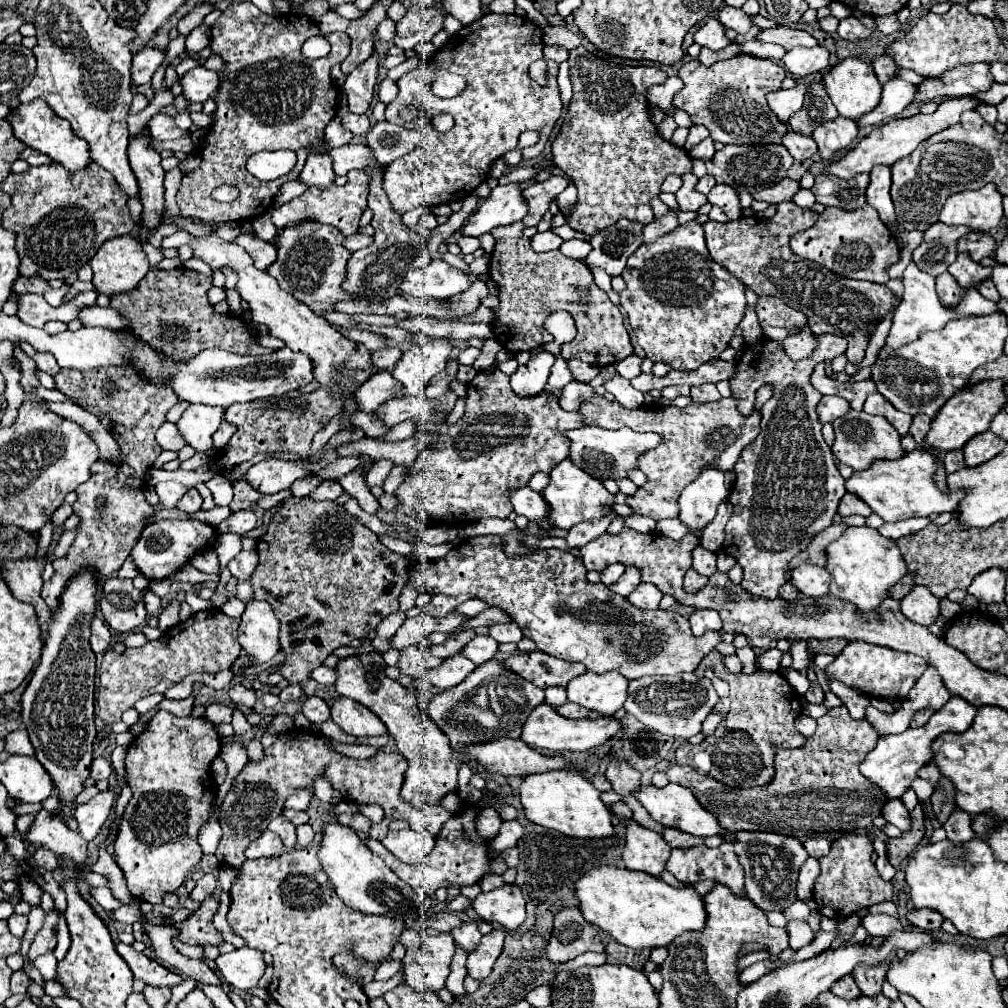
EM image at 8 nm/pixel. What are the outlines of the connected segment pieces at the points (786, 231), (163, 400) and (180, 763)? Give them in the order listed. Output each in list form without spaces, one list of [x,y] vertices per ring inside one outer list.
[[[785,201],[777,205],[773,219],[751,215],[729,223],[707,221],[703,229],[709,255],[715,263],[733,273],[759,297],[775,295],[789,307],[799,309],[807,317],[811,331],[843,335],[849,341],[845,353],[847,359],[851,363],[859,363],[865,357],[865,349],[875,327],[885,319],[887,313],[899,307],[899,299],[885,285],[845,279],[831,273],[823,265],[797,257],[789,249],[789,237],[815,225],[817,217],[819,213],[813,209],[803,209],[793,201]]]
[[[61,369],[55,377],[55,389],[71,397],[77,405],[95,413],[97,417],[107,415],[111,419],[111,429],[119,445],[119,461],[97,461],[91,467],[91,477],[75,489],[77,501],[73,513],[81,519],[77,525],[77,535],[67,555],[53,561],[55,573],[43,583],[41,597],[55,611],[63,595],[65,583],[71,581],[79,571],[91,569],[97,579],[111,577],[123,565],[125,557],[131,553],[135,541],[143,531],[143,521],[155,513],[147,505],[143,491],[147,487],[145,473],[155,463],[161,447],[155,441],[155,431],[165,423],[165,413],[177,403],[171,389],[159,389],[159,385],[149,385],[143,377],[135,377],[131,369]]]
[[[157,711],[147,729],[127,747],[125,769],[133,797],[119,825],[113,859],[137,899],[161,903],[199,865],[203,849],[197,845],[197,831],[209,819],[211,801],[217,793],[209,765],[219,749],[221,739],[211,721],[205,717],[175,717],[169,711]]]

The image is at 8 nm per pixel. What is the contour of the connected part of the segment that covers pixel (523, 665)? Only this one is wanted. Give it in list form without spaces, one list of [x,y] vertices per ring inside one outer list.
[[[541,651],[505,657],[503,667],[513,669],[513,673],[517,673],[519,677],[531,681],[533,685],[537,685],[541,689],[553,687],[553,685],[565,687],[573,677],[577,677],[585,671],[585,667],[579,663],[567,663],[563,659],[551,657]]]

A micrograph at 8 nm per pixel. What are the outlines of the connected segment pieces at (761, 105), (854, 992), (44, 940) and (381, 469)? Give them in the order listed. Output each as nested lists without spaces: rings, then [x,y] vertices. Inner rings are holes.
[[[737,55],[727,61],[717,61],[711,67],[691,59],[679,67],[679,77],[685,85],[679,93],[675,93],[673,105],[687,111],[695,125],[707,127],[711,139],[721,141],[723,145],[781,143],[787,125],[771,113],[765,95],[769,91],[777,91],[785,75],[787,73],[781,65],[751,55]]]
[[[847,975],[847,977],[841,977],[839,981],[835,981],[835,987],[831,987],[831,991],[843,999],[855,999],[861,995],[853,975]]]
[[[51,911],[45,915],[45,925],[43,929],[37,933],[35,941],[31,943],[29,951],[27,951],[27,959],[29,961],[35,961],[39,955],[43,953],[49,953],[55,949],[57,945],[57,937],[55,937],[55,925],[59,921],[59,913],[57,911]]]
[[[380,459],[376,461],[366,476],[368,487],[382,487],[387,475],[389,475],[389,471],[393,468],[393,465],[393,462],[387,459]]]

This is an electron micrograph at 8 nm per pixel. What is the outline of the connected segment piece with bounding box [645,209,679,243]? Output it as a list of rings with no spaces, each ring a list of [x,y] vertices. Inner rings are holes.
[[[669,209],[665,215],[655,217],[655,219],[645,227],[645,243],[663,237],[665,233],[673,231],[677,225],[679,225],[679,221],[677,221],[677,213],[675,213],[673,209]]]

